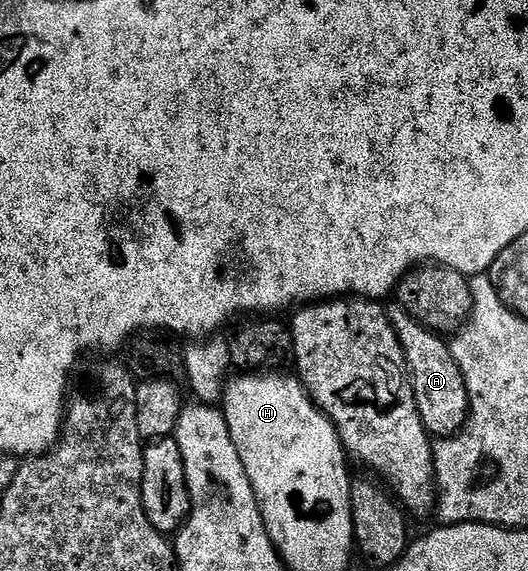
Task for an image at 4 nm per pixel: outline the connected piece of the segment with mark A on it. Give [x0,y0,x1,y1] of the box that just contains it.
[390,325,470,438]

